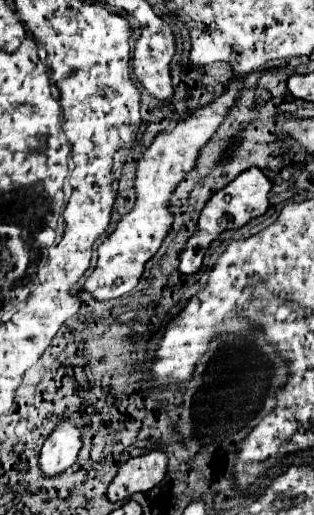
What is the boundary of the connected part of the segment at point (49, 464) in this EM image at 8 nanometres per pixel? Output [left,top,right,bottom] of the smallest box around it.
[39,419,81,477]

